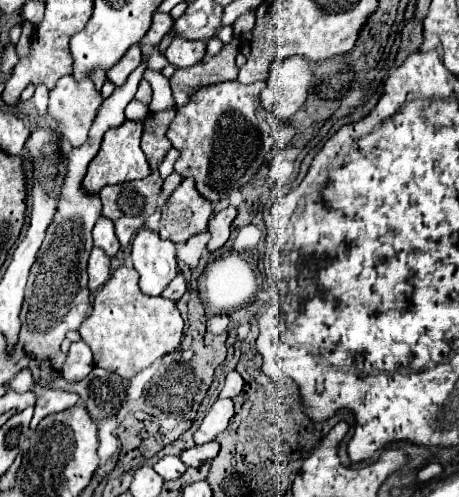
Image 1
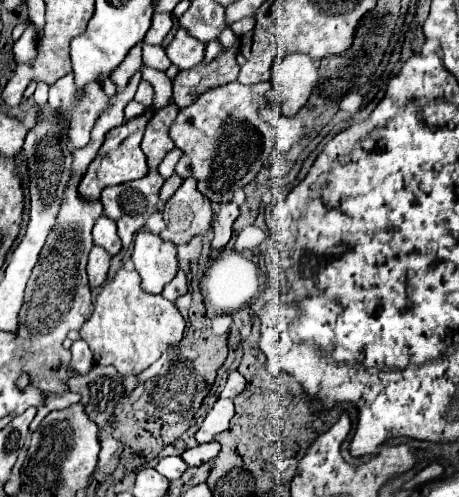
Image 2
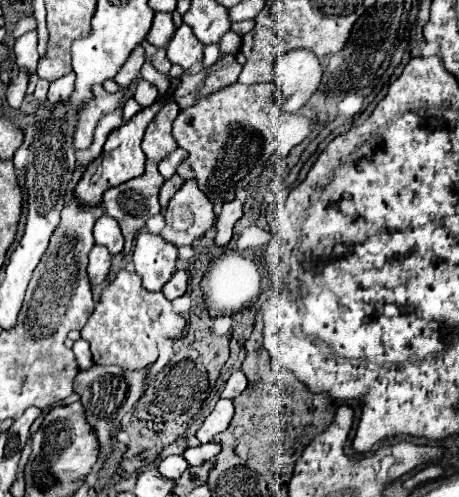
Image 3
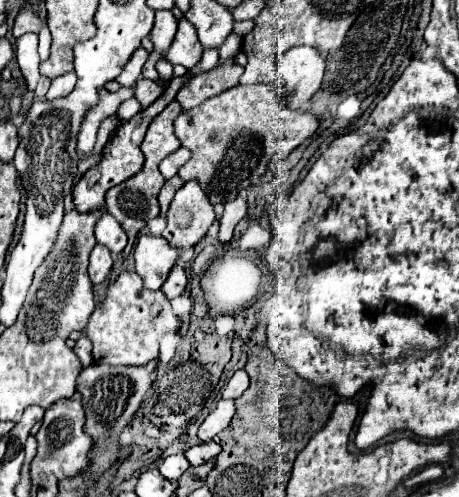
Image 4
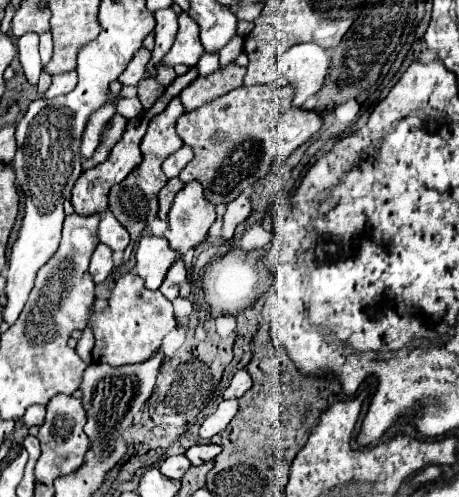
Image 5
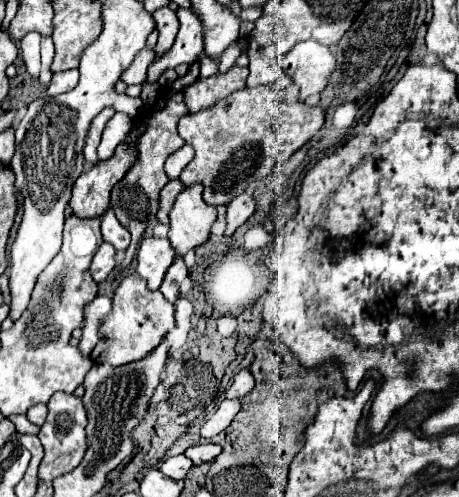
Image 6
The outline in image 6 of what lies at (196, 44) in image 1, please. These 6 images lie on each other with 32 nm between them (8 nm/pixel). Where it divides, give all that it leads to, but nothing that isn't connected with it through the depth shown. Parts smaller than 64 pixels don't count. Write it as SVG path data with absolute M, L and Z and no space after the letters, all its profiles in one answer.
M180 7L176 14L180 20L180 32L176 36L176 42L162 58L158 58L148 68L148 82L158 82L162 72L166 72L168 68L176 68L180 64L192 64L204 53L203 26L200 24L200 18L191 8Z

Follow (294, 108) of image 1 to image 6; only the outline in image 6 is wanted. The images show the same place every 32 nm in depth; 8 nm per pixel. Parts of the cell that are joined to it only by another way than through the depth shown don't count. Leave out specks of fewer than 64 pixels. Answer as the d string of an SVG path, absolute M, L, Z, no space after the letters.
M300 42L282 60L280 66L300 88L300 100L320 94L336 70L336 52L320 42Z

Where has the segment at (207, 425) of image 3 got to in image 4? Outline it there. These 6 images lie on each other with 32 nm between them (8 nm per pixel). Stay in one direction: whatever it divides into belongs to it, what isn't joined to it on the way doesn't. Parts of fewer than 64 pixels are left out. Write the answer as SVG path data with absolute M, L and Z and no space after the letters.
M220 400L216 410L202 422L202 426L198 428L198 438L208 442L212 440L212 436L216 436L218 432L222 432L224 428L228 428L232 416L236 412L236 404L234 400Z

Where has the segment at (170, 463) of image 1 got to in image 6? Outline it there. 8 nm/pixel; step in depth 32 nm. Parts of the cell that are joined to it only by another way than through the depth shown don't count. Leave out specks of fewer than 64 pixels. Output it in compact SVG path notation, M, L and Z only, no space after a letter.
M184 454L174 456L174 458L166 458L166 460L160 464L160 472L166 474L168 478L174 478L174 480L184 478L190 468L192 468L192 460L188 460Z

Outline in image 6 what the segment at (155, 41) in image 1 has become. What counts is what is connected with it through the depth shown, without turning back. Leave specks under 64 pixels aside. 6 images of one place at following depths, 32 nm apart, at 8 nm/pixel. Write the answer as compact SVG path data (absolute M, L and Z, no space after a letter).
M168 6L156 10L156 12L154 12L154 20L156 20L156 28L158 28L158 32L160 32L158 44L156 44L154 50L156 50L156 56L160 58L160 56L174 44L174 38L176 38L176 34L178 34L180 24L178 24L176 12L170 10Z

